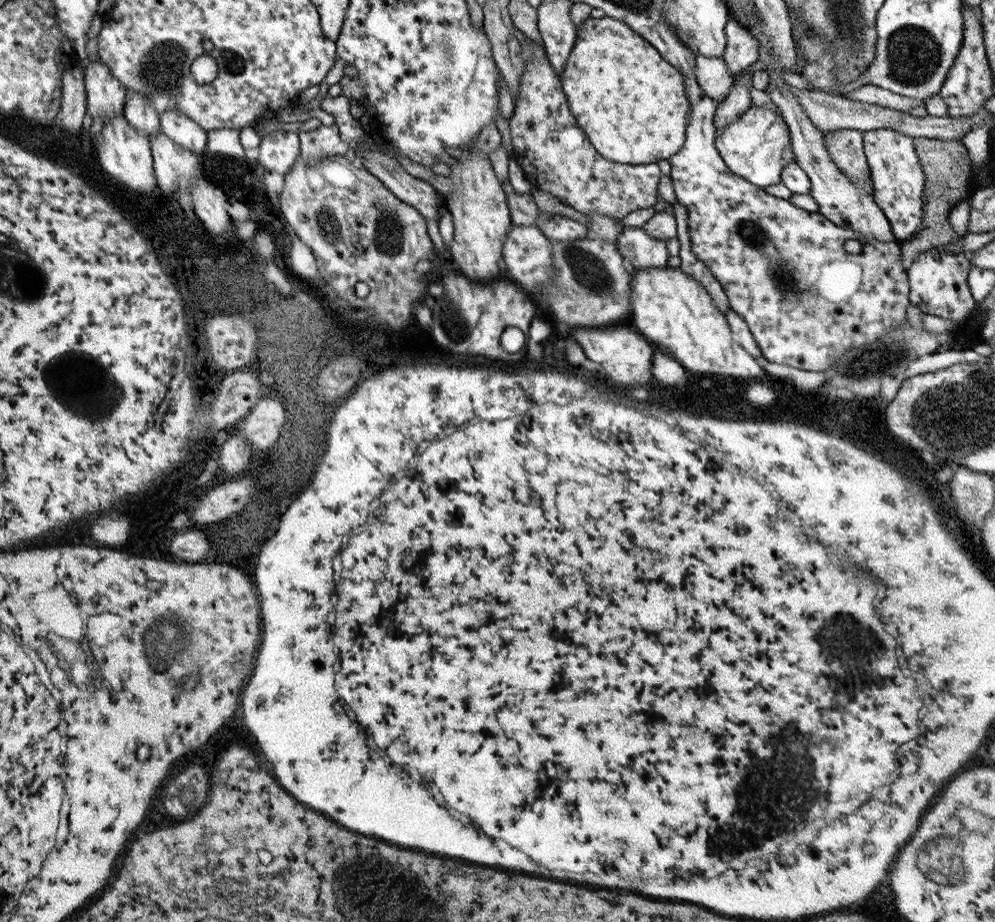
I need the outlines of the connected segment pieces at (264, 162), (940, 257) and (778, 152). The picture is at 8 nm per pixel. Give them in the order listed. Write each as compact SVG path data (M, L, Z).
M274 130L261 138L257 161L265 172L286 176L295 160L302 156L298 132Z
M936 249L922 252L906 270L911 304L918 306L925 314L961 321L978 306L967 283L971 266L971 261L963 254L942 254Z
M753 103L751 106L744 112L744 116L740 116L740 120L717 132L716 151L732 173L764 189L781 183L781 171L787 165L784 150L790 144L791 137L786 121L775 106L756 106Z

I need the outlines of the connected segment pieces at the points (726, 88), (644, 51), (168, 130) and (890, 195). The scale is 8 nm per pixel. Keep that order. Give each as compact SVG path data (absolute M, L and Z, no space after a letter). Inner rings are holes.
M696 56L695 77L704 94L714 101L723 100L733 87L734 77L722 57Z
M606 16L599 19L589 17L584 21L583 25L578 25L575 29L576 40L574 41L571 53L568 55L563 71L558 75L561 82L561 90L564 91L568 107L570 107L570 113L574 114L574 119L576 119L578 127L588 137L590 145L598 151L600 156L606 158L606 160L631 165L657 163L659 160L668 160L671 156L680 152L682 146L684 146L684 140L686 140L686 128L688 128L688 116L690 116L690 106L687 99L687 92L685 92L683 74L673 68L669 62L666 62L656 48L647 40L644 40L642 36L636 34L632 28L619 20L614 20Z
M164 112L160 114L161 132L178 146L199 153L207 146L207 132L196 121L186 118L182 112Z
M888 128L865 131L863 134L864 151L872 171L876 204L887 215L895 238L898 241L906 240L920 230L923 213L924 171L916 155L914 140L906 134Z

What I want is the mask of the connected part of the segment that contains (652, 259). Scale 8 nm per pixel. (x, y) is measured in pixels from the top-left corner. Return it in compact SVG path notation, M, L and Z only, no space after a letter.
M623 226L617 236L617 250L623 258L628 258L636 269L668 267L667 244L650 236L643 227Z

